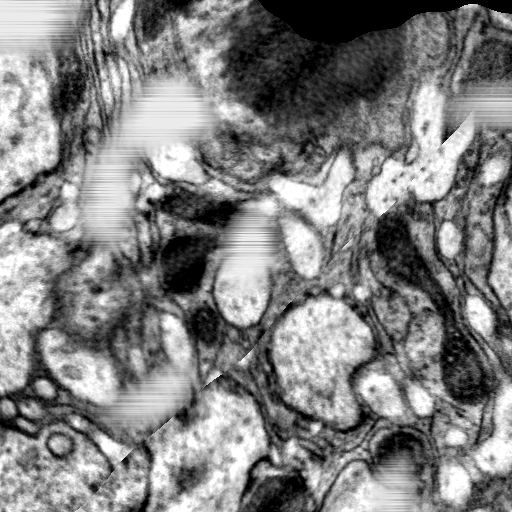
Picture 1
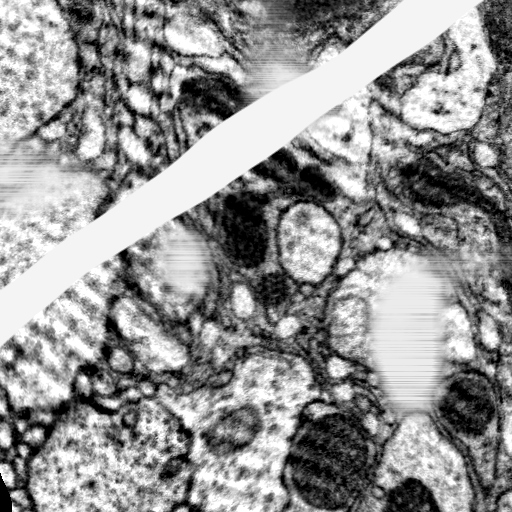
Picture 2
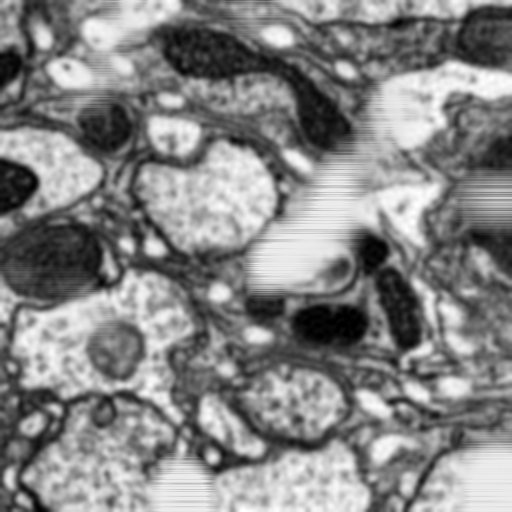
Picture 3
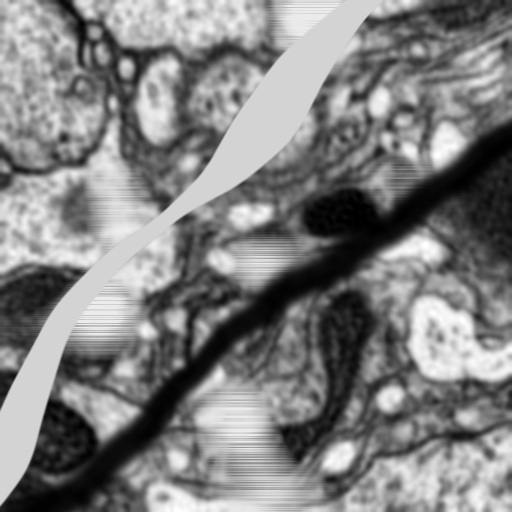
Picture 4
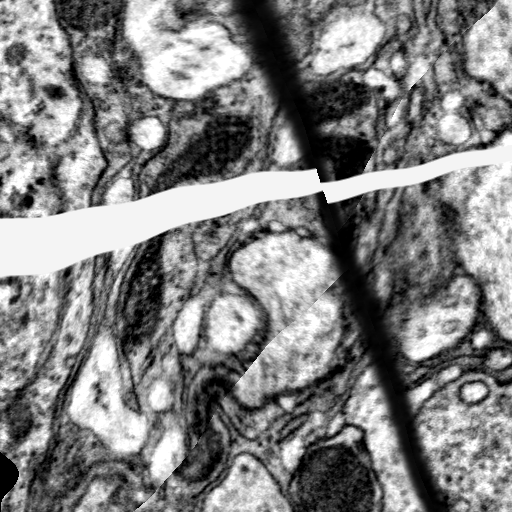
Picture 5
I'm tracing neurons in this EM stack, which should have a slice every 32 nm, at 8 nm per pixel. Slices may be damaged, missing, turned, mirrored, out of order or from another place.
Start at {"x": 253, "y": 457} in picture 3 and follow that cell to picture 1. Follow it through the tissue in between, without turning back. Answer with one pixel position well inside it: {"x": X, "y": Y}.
{"x": 92, "y": 375}

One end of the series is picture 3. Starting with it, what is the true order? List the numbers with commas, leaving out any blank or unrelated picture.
3, 2, 4, 1, 5

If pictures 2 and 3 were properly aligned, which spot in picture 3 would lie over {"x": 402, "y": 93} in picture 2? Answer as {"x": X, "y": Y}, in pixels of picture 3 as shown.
{"x": 430, "y": 148}

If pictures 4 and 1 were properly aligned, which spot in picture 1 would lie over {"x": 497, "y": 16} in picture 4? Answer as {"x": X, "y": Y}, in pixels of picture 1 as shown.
{"x": 81, "y": 47}

